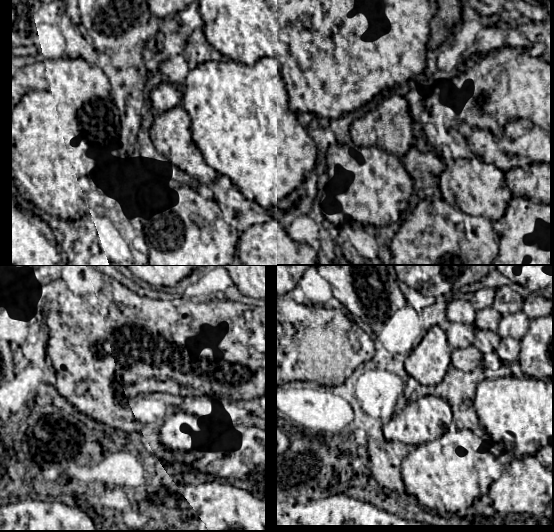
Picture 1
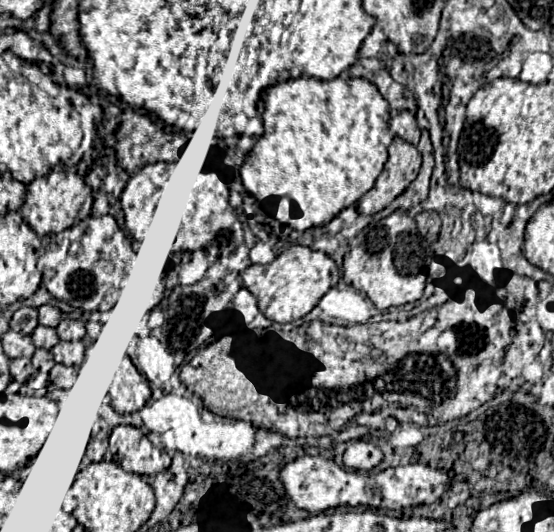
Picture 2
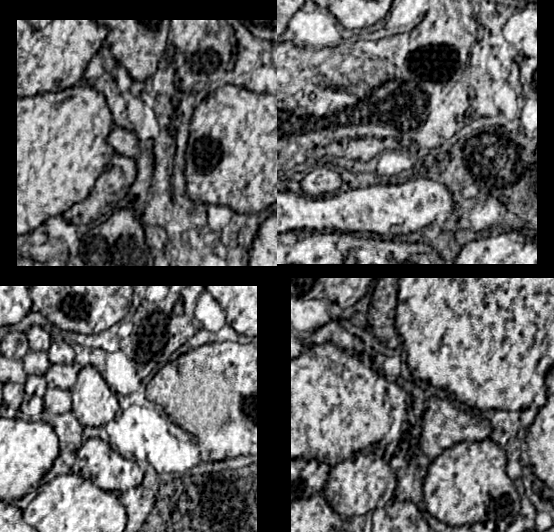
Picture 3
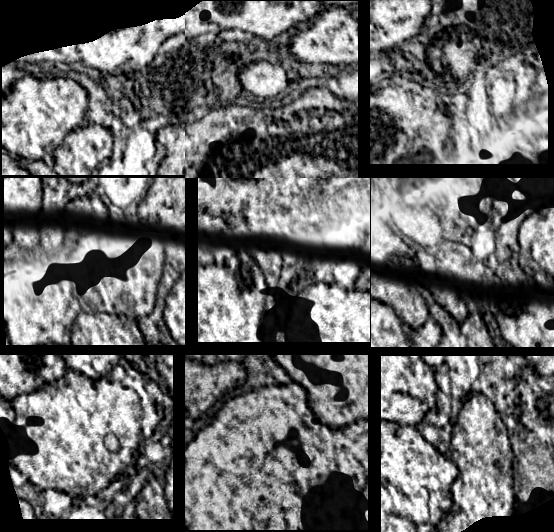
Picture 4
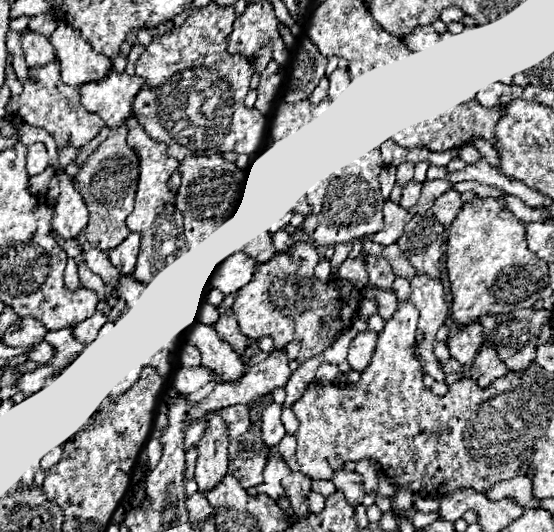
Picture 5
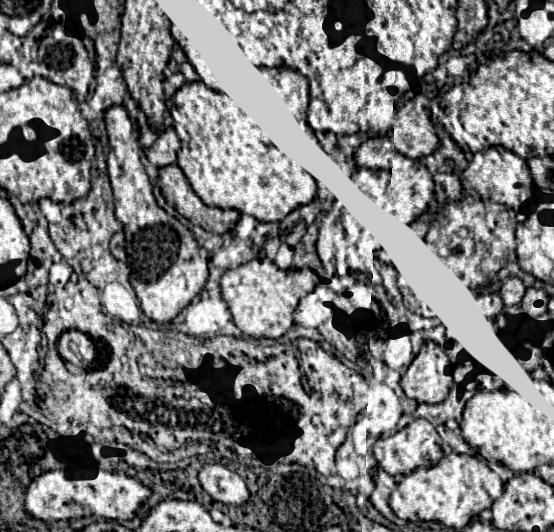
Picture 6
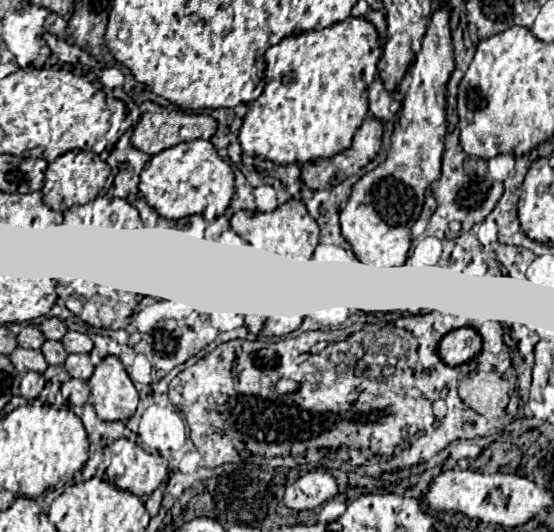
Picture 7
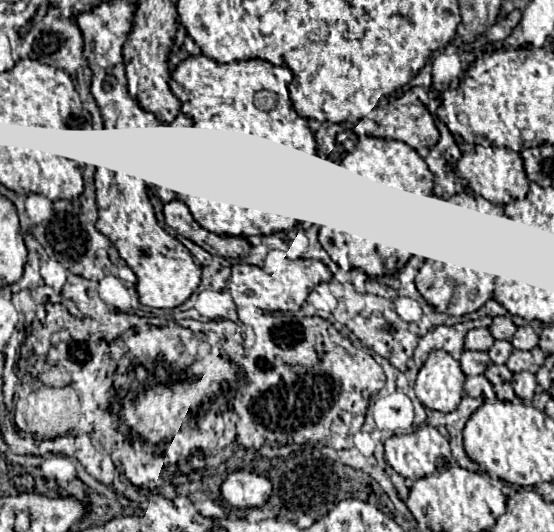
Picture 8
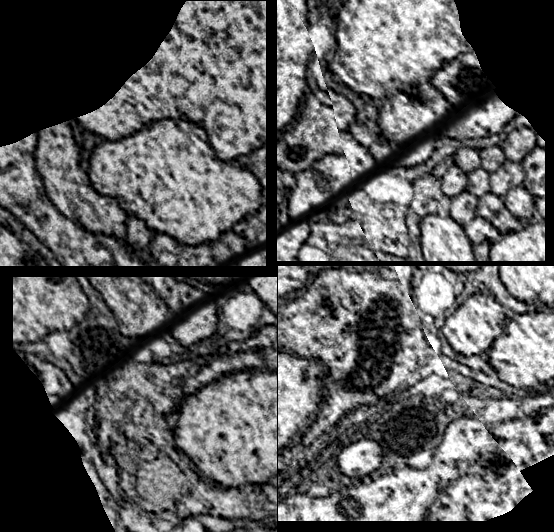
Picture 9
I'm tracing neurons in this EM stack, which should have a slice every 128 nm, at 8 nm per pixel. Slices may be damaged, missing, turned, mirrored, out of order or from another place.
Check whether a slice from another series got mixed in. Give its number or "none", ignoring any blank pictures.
5

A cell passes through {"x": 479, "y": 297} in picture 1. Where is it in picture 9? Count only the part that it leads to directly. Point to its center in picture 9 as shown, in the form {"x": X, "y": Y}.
{"x": 468, "y": 160}

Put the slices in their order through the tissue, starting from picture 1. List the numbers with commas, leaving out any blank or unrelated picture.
1, 2, 3, 4, 6, 7, 8, 9

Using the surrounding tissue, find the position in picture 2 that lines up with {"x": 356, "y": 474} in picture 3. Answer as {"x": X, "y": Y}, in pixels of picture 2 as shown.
{"x": 53, "y": 192}

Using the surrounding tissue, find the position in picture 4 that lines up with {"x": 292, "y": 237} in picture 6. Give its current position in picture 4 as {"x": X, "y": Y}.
{"x": 291, "y": 280}

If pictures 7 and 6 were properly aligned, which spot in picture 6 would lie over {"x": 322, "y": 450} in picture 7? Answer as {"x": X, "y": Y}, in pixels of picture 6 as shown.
{"x": 221, "y": 451}

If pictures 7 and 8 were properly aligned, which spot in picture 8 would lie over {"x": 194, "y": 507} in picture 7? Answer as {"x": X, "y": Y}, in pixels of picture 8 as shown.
{"x": 360, "y": 488}

